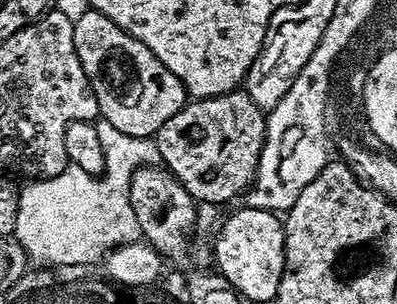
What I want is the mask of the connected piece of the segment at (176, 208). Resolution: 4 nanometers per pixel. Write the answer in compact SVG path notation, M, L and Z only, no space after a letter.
M161 165L140 167L129 183L129 200L131 209L135 209L135 217L144 238L150 247L156 249L162 260L169 261L175 258L177 247L188 245L189 230L197 223L199 207L191 193L183 189L183 185L168 169Z

